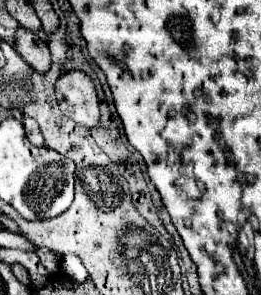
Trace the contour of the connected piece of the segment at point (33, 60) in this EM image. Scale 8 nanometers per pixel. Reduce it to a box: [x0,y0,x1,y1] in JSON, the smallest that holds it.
[16,27,52,73]

